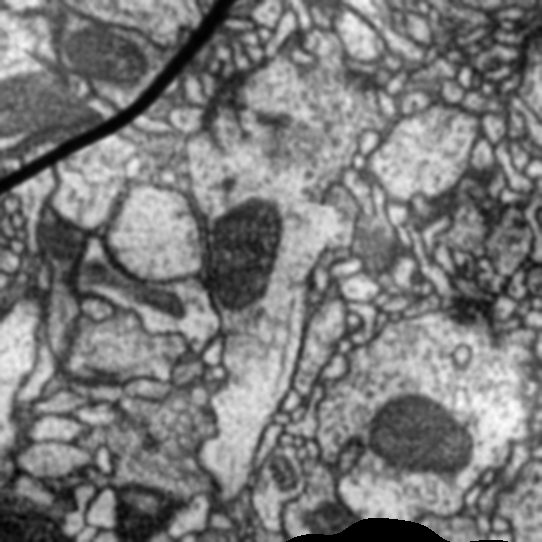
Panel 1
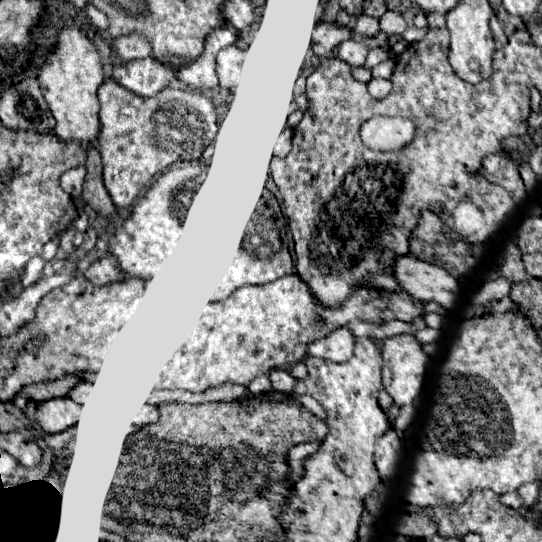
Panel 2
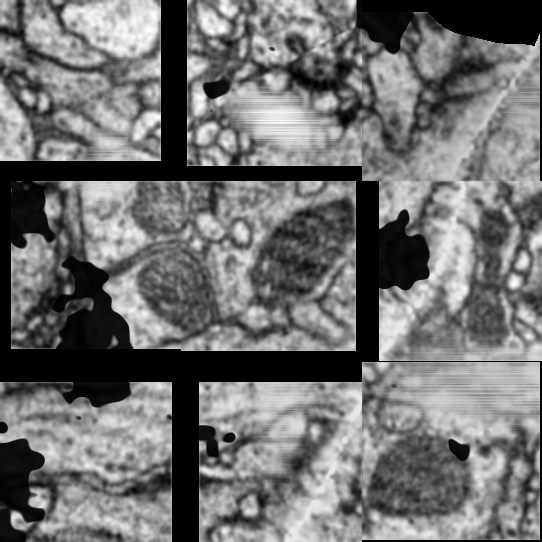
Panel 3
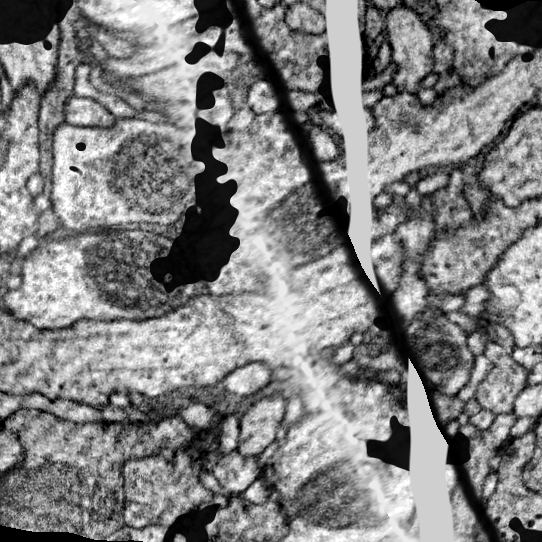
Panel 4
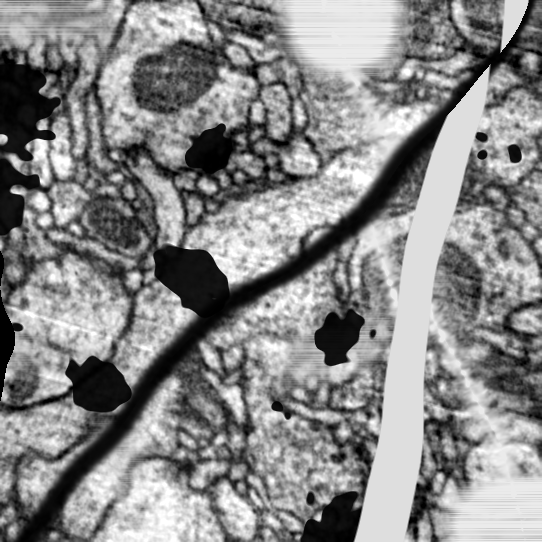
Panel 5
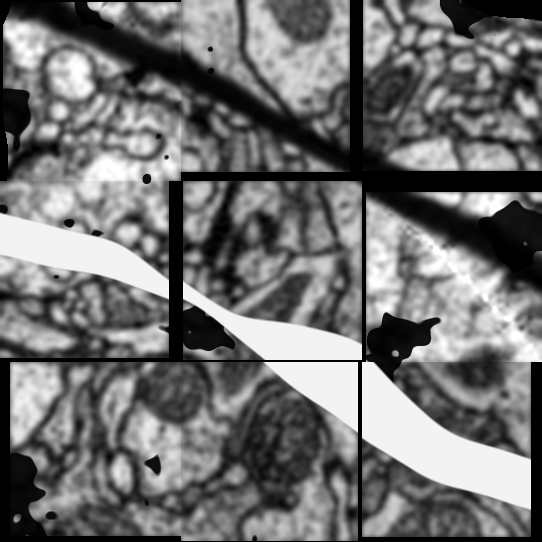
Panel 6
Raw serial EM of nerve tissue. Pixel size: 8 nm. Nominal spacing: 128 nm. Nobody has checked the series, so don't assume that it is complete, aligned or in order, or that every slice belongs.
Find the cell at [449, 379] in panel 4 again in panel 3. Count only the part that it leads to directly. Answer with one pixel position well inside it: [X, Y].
[488, 319]

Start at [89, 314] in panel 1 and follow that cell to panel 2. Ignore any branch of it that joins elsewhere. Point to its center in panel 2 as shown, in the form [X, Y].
[102, 272]

